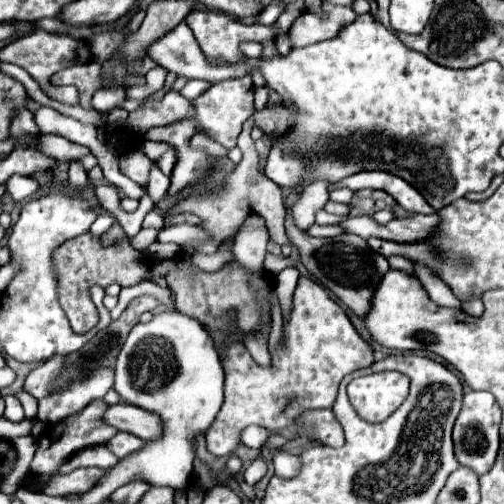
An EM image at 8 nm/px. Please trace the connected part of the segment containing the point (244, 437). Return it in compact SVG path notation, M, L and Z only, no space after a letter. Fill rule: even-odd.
M249 426L241 434L241 442L247 443L248 447L254 446L254 448L260 449L271 436L273 434L263 429L263 427Z

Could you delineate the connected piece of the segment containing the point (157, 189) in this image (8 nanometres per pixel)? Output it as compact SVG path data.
M153 163L153 169L151 169L151 175L149 175L147 193L149 193L149 197L153 199L155 205L165 197L167 189L169 189L169 177L163 175L163 173L159 171L159 167Z

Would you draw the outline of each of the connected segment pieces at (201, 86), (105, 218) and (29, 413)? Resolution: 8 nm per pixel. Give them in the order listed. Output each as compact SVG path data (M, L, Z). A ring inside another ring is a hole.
M190 80L180 93L185 98L193 100L205 92L211 86L211 84L211 82L206 80Z
M101 215L93 222L89 231L93 236L100 236L109 230L115 223L116 220L111 215Z
M21 391L19 395L17 395L23 409L26 418L36 417L38 412L38 401L31 395L27 395L25 391Z

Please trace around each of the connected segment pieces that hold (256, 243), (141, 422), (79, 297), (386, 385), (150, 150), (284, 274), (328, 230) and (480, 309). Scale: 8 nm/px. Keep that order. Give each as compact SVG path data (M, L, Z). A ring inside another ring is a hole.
M249 215L233 243L235 261L243 269L247 269L251 273L259 273L263 269L267 241L269 241L269 233L263 227L263 219L259 215Z
M117 403L117 405L107 407L103 415L103 423L119 431L133 433L135 437L141 437L143 441L155 439L161 433L159 417L155 417L153 413L147 413L145 409L127 405L127 403Z
M89 233L79 235L79 237L69 239L63 245L59 245L53 251L51 259L53 259L53 269L55 269L53 273L57 277L59 303L65 309L75 333L85 333L91 327L95 327L99 321L98 311L88 295L91 285L106 288L117 281L119 285L129 287L139 281L145 281L147 271L151 267L151 259L147 259L147 263L145 263L145 255L135 251L127 241L121 245L115 245L115 247L101 247L99 239L91 237Z
M383 371L353 379L347 395L361 419L381 423L379 417L387 419L407 399L409 384L409 379L399 371Z
M143 141L141 145L141 151L151 159L151 161L157 161L161 157L161 153L165 153L167 145L161 145L161 143L155 143L155 141Z
M285 267L279 275L277 275L277 295L279 295L279 303L281 303L281 311L283 311L283 319L289 313L289 305L291 305L291 295L293 289L297 285L299 279L299 271L295 267Z
M313 223L313 225L307 229L307 233L313 235L313 237L335 237L335 235L339 235L339 233L343 233L343 231L341 231L341 227L337 227L337 225L317 225L317 223Z
M473 298L469 301L465 301L461 305L461 309L471 316L480 316L484 312L485 308L481 299Z

